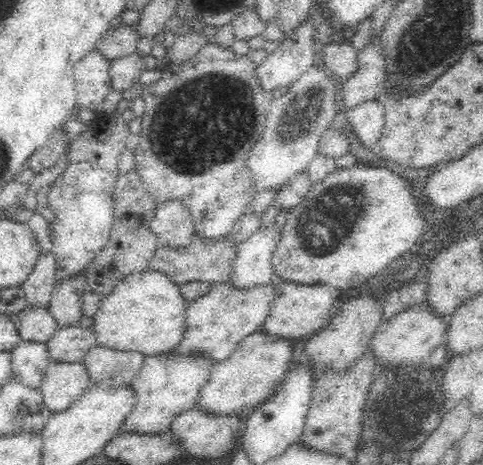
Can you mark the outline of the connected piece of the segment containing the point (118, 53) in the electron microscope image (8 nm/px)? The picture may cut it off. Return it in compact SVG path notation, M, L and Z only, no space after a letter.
M115 23L114 27L97 41L95 49L110 61L135 53L139 40L135 27Z

